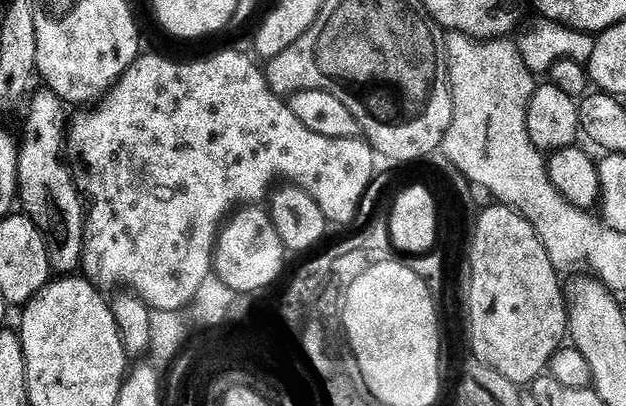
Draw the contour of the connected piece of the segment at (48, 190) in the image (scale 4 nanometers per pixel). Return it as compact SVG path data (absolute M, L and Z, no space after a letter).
M48 89L37 91L30 96L26 104L26 107L28 106L27 120L23 123L23 139L21 135L18 140L19 190L17 199L21 207L23 203L22 210L26 214L37 217L43 239L47 242L52 272L75 273L80 270L83 261L85 200L75 184L75 176L72 175L68 160L65 158L69 107L57 97L57 93Z

